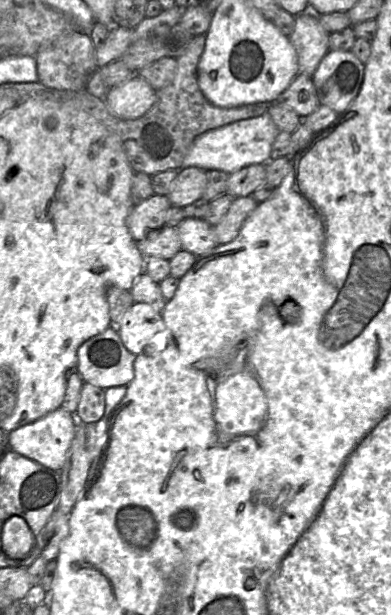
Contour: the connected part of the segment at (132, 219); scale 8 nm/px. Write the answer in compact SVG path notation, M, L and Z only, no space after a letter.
M153 194L135 205L127 217L129 232L136 242L143 240L151 231L165 225L171 203L166 195Z

